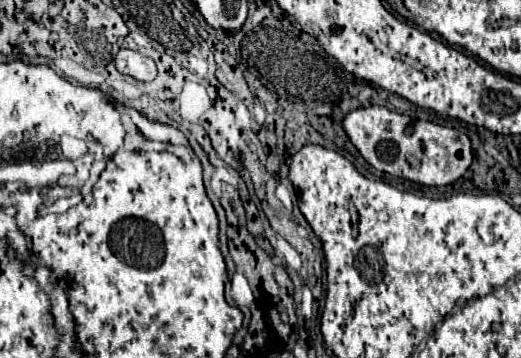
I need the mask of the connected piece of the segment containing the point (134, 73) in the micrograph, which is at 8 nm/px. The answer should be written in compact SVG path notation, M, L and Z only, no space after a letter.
M121 49L115 57L115 65L123 75L131 75L137 81L153 81L157 77L157 67L153 59L131 49Z

